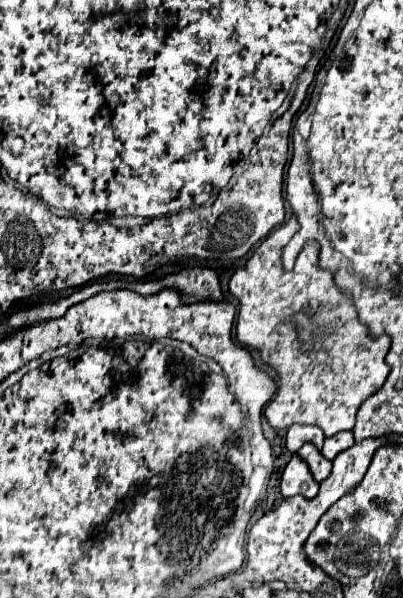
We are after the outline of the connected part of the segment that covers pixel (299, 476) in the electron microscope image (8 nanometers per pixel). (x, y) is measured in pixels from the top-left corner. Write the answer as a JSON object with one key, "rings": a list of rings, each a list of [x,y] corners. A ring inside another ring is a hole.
{"rings":[[[293,454],[291,462],[285,466],[279,488],[285,498],[295,496],[295,494],[303,494],[305,498],[313,498],[317,494],[319,484],[313,480],[313,476],[309,476],[309,466],[305,464],[305,460],[301,460],[297,454]]]}

